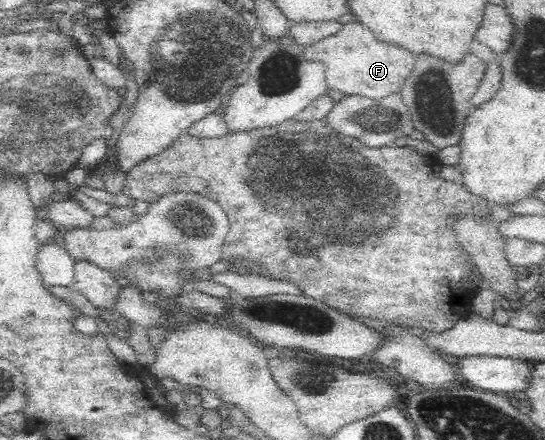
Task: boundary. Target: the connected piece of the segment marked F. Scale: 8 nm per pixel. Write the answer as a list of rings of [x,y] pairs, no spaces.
[[[360,21],[344,26],[336,36],[320,40],[318,44],[305,45],[307,56],[320,60],[325,66],[325,78],[329,89],[345,96],[360,96],[380,101],[388,96],[401,93],[408,74],[414,68],[414,54],[406,48],[378,40]]]

